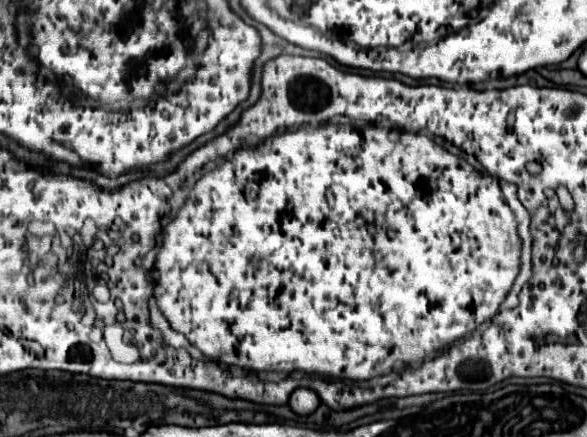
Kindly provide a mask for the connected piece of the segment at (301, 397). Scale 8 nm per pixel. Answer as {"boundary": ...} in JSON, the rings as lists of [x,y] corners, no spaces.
{"boundary":[[[297,388],[289,398],[289,406],[295,414],[307,416],[307,414],[315,412],[315,408],[319,406],[319,396],[313,394],[309,388]]]}

